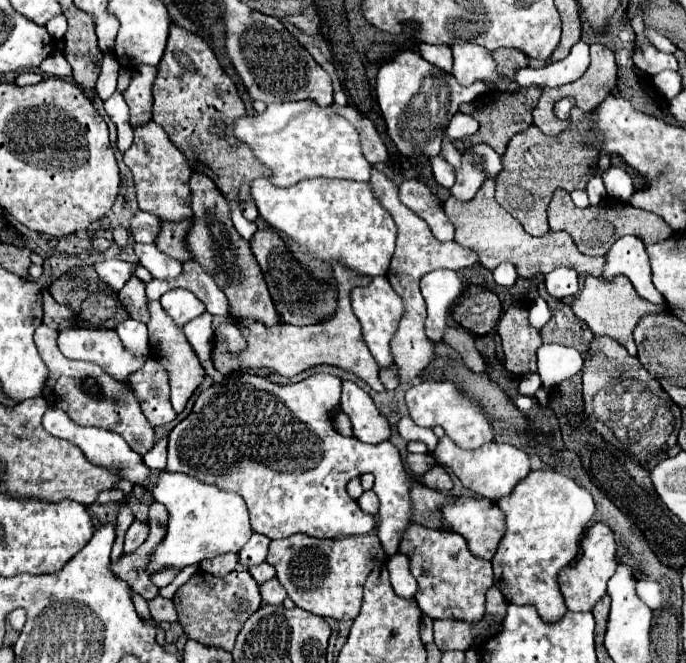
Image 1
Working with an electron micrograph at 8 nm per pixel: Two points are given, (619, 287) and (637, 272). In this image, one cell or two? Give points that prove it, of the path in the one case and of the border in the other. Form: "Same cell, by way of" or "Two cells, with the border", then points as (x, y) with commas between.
Two cells, with the border (601, 276), (605, 281), (613, 281), (615, 277), (620, 276), (628, 277), (635, 291), (643, 299), (666, 308)

